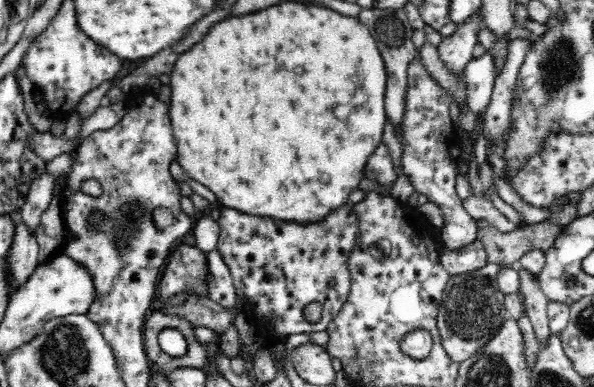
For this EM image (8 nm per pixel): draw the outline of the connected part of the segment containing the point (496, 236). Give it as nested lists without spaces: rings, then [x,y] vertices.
[[[477,220],[477,227],[481,230],[480,241],[483,243],[485,252],[487,253],[486,261],[489,265],[497,265],[500,268],[508,267],[509,264],[518,262],[521,255],[531,247],[539,247],[541,250],[545,250],[545,252],[550,250],[562,230],[562,227],[553,224],[553,222],[547,222],[547,220],[535,223],[531,228],[516,227],[514,230],[505,233],[499,231],[499,229],[496,229],[485,220]]]

